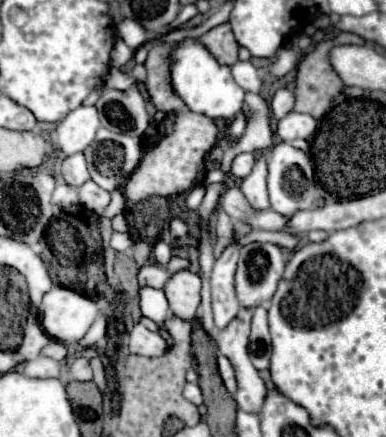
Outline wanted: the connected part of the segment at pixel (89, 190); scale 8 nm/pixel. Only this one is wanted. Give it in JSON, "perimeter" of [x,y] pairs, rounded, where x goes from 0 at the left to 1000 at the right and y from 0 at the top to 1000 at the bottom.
{"perimeter":[[[223,414],[212,428],[207,428],[207,465],[244,483],[249,492],[264,492],[269,478],[280,474],[285,465],[285,442],[259,432],[259,423],[249,423],[244,414]]]}

